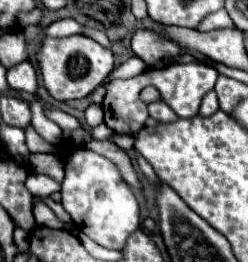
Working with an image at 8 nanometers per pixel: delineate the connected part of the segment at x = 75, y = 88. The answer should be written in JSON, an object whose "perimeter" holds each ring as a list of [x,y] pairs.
{"perimeter":[[[70,35],[62,39],[44,39],[42,51],[38,53],[44,87],[58,101],[82,99],[104,83],[104,79],[114,69],[114,53],[108,47],[102,47],[90,37]]]}

